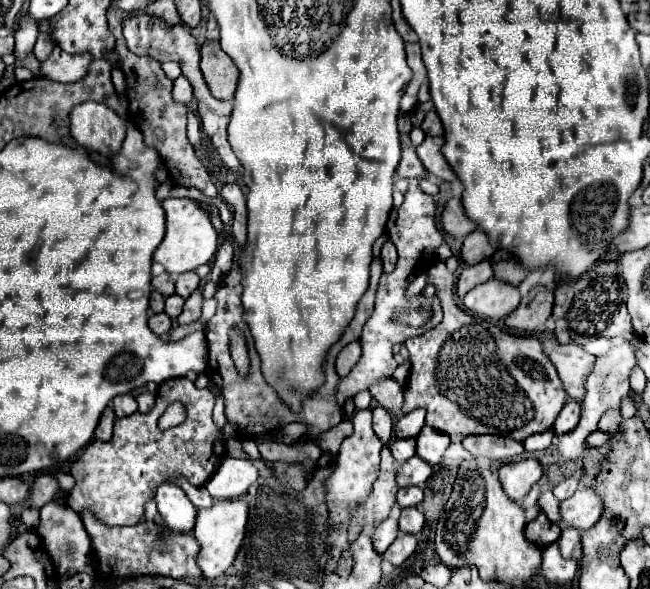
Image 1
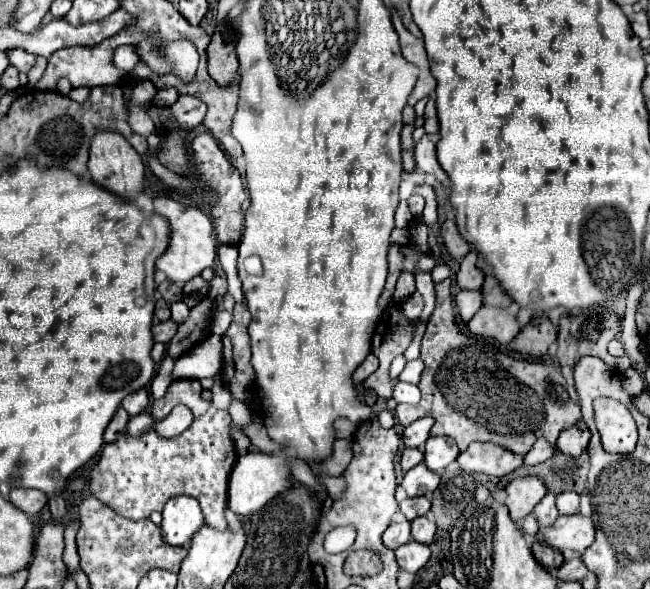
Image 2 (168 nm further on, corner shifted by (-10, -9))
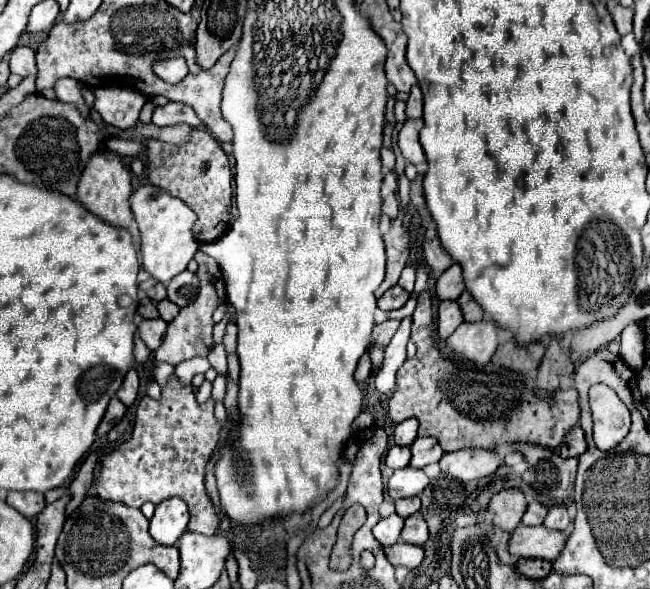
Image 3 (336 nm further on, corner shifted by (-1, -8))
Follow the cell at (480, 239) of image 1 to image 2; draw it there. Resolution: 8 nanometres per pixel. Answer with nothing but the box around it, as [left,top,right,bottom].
[456,251,484,289]

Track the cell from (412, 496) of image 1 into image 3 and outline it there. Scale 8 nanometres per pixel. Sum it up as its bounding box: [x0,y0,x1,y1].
[395,496,421,518]

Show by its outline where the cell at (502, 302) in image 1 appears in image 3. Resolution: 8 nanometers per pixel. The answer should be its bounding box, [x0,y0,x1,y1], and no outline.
[447,322,497,368]

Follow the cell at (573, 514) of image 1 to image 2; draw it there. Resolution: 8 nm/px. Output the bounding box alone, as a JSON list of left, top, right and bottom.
[538,515,594,557]

